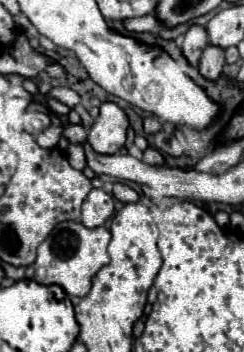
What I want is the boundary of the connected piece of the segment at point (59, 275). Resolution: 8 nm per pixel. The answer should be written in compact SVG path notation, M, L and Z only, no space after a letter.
M67 220L55 226L55 232L37 248L35 280L41 284L59 284L69 296L85 296L91 290L93 276L109 262L107 246L111 232L105 226L85 228L77 220Z

